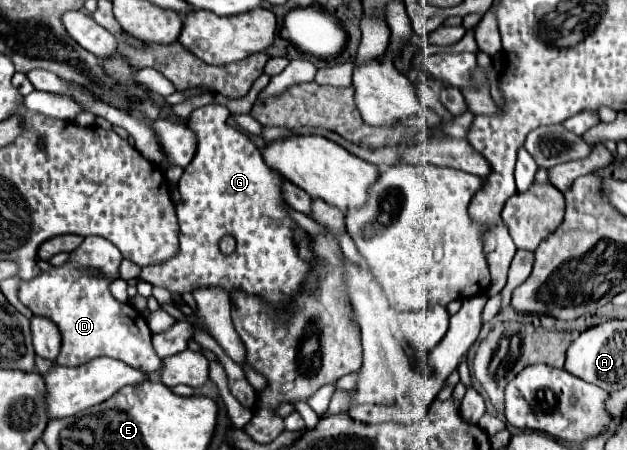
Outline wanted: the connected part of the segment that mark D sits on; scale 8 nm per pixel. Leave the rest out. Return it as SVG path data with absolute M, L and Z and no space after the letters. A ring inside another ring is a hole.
M85 237L85 241L71 252L69 263L19 285L19 299L33 311L33 315L49 317L57 323L63 335L61 353L55 363L77 367L95 357L107 355L147 373L159 369L161 359L157 359L157 353L153 351L147 319L143 319L133 305L117 301L107 289L107 277L117 277L119 263L121 253L115 251L113 243L101 237ZM91 268L101 269L105 277L93 277L89 271Z

